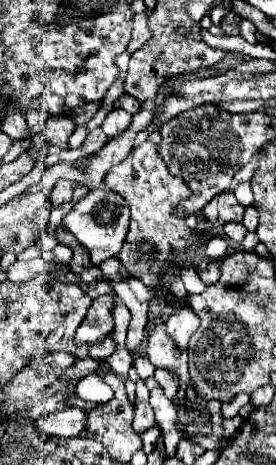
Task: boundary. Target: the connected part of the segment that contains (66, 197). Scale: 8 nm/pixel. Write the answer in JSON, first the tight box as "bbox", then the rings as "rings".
{"bbox":[52,179,72,207],"rings":[[[62,179],[62,181],[58,181],[56,185],[54,185],[54,189],[52,189],[52,203],[54,203],[54,207],[56,205],[60,205],[60,203],[66,203],[66,201],[70,201],[70,195],[72,195],[72,181],[68,181],[68,179]]]}

